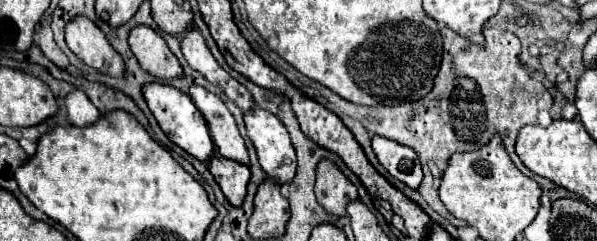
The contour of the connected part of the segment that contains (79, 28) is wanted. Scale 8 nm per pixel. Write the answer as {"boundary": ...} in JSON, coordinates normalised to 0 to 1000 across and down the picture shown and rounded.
{"boundary":[[[126,66],[109,108],[109,174],[116,207],[139,249],[146,274],[183,307],[183,315],[206,315],[206,249],[179,174],[173,124],[146,83],[146,66]]]}

